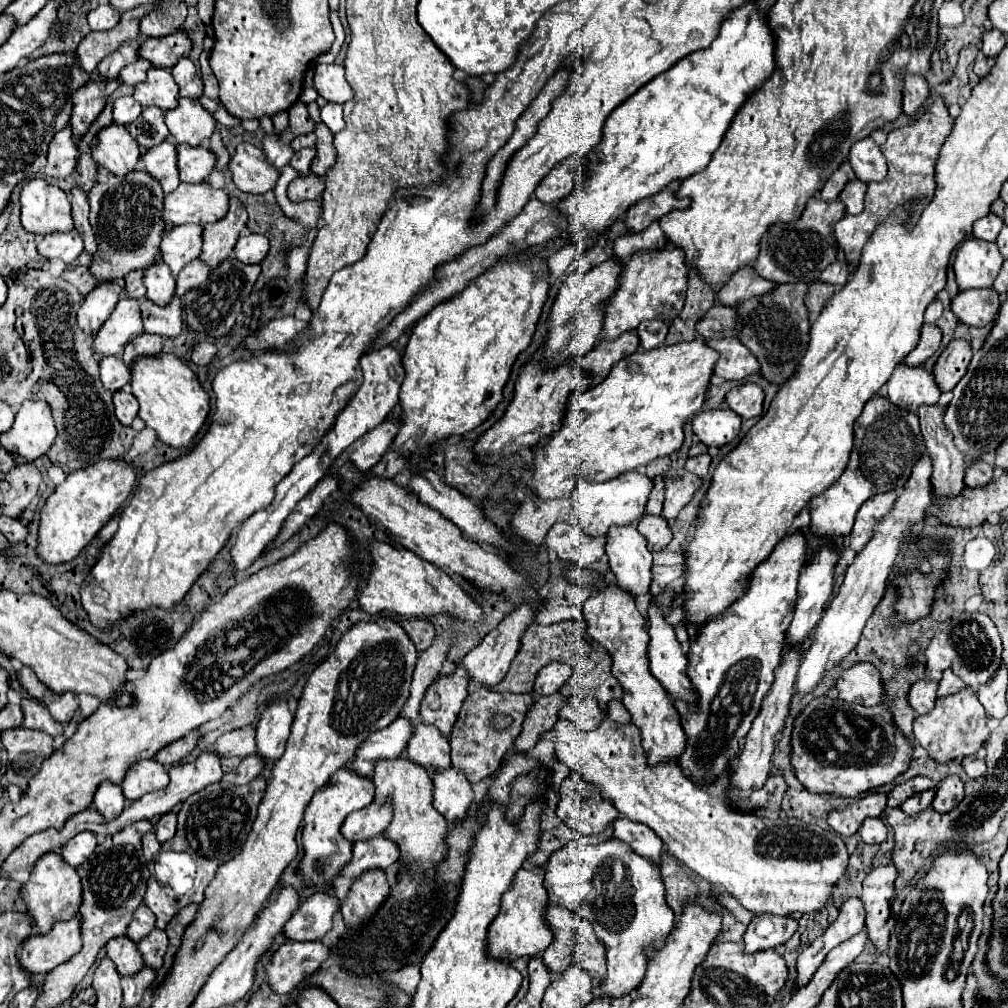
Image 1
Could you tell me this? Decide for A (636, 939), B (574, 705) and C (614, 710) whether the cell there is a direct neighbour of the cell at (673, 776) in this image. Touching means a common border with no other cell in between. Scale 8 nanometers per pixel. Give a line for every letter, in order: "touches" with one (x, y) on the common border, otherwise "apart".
A: touches (647, 826)
B: touches (579, 727)
C: touches (617, 721)

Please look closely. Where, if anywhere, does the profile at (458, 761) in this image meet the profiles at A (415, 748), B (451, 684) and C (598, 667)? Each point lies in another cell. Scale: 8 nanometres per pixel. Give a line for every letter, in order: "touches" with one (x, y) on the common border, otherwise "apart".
A: touches (450, 753)
B: touches (457, 714)
C: touches (514, 692)

